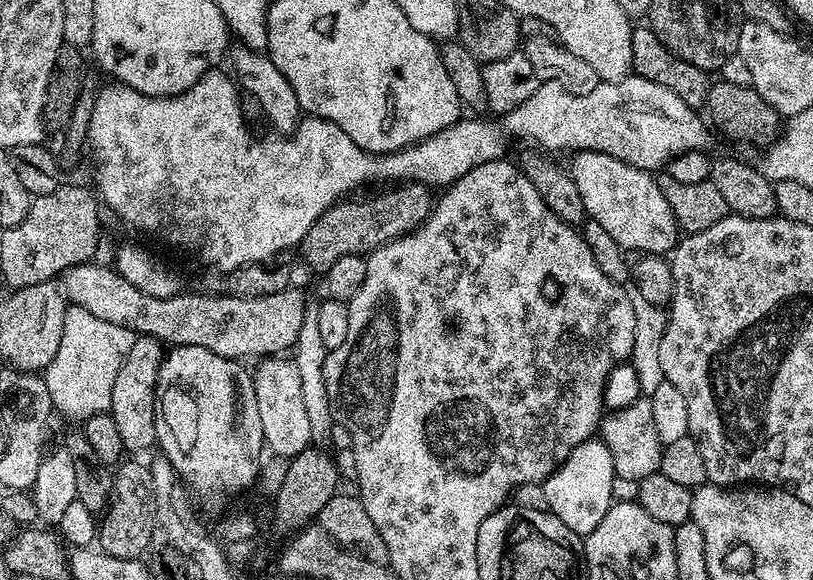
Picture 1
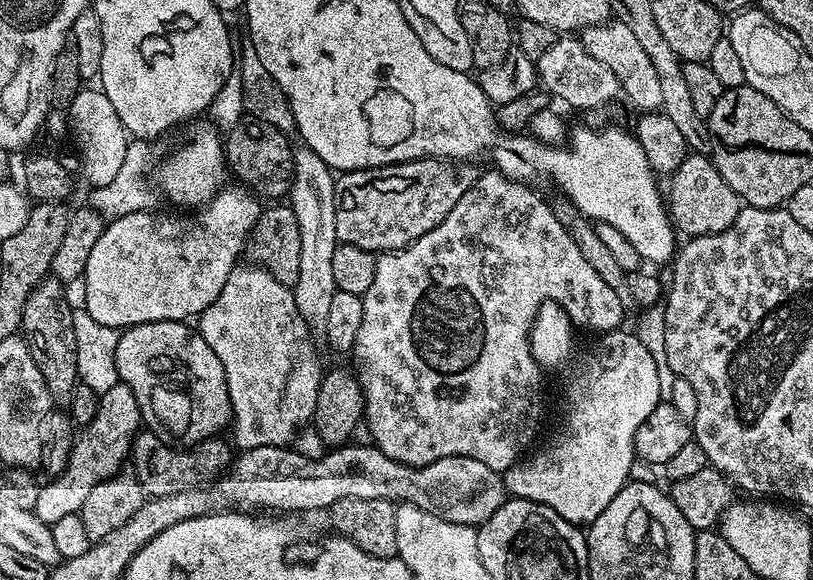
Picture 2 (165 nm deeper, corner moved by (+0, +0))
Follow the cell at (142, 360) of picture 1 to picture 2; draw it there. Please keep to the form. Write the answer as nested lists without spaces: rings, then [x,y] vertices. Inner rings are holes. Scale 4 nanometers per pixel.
[[[117,383],[110,390],[99,395],[100,405],[98,414],[94,414],[94,422],[83,425],[81,434],[73,443],[70,458],[66,462],[64,471],[51,477],[40,489],[38,502],[35,506],[36,517],[44,524],[51,525],[58,522],[58,518],[66,518],[66,514],[79,513],[82,502],[90,495],[90,490],[98,486],[98,482],[109,480],[117,475],[120,468],[125,467],[129,459],[132,442],[142,428],[142,417],[138,398],[134,396],[128,384]]]

